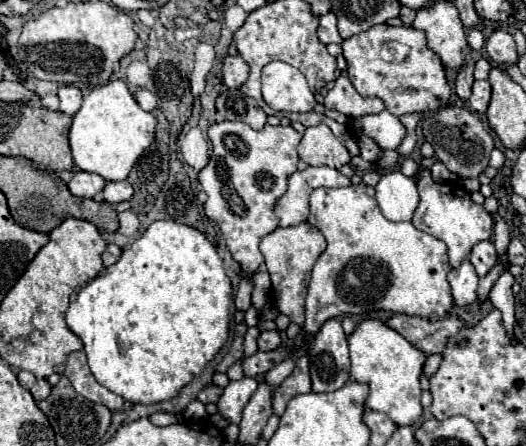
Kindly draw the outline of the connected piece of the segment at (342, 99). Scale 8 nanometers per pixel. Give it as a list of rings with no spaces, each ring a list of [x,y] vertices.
[[[341,75],[333,89],[329,89],[329,93],[323,99],[323,105],[327,109],[337,109],[339,113],[347,115],[347,117],[363,117],[369,113],[381,113],[385,109],[385,105],[381,103],[381,99],[377,97],[361,97],[357,93],[357,89],[351,85],[347,75]]]

